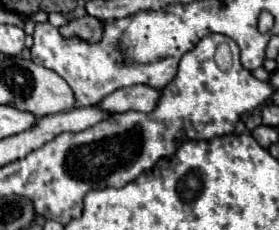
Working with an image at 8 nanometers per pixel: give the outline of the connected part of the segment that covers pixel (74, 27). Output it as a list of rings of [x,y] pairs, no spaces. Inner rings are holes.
[[[82,16],[82,18],[74,18],[70,20],[68,24],[60,26],[60,34],[70,38],[70,36],[80,36],[84,40],[90,40],[92,38],[92,28],[88,26],[88,22],[98,22],[96,18],[92,16]]]

